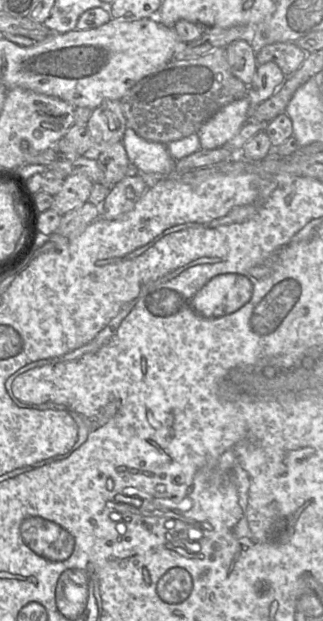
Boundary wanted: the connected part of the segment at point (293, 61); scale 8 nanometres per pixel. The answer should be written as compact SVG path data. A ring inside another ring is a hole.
M294 42L273 43L264 46L257 54L257 64L276 63L285 77L299 69L307 53Z

